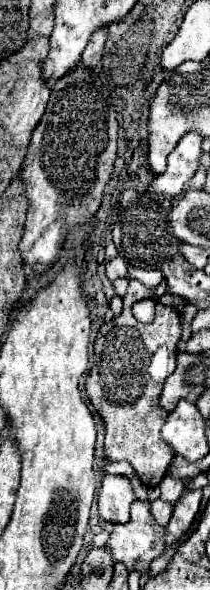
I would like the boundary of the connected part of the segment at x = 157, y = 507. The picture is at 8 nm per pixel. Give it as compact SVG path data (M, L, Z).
M155 500L153 504L151 504L151 514L153 514L153 518L159 522L159 526L167 526L167 522L169 522L169 518L171 518L171 506L169 504L165 504L163 500Z

